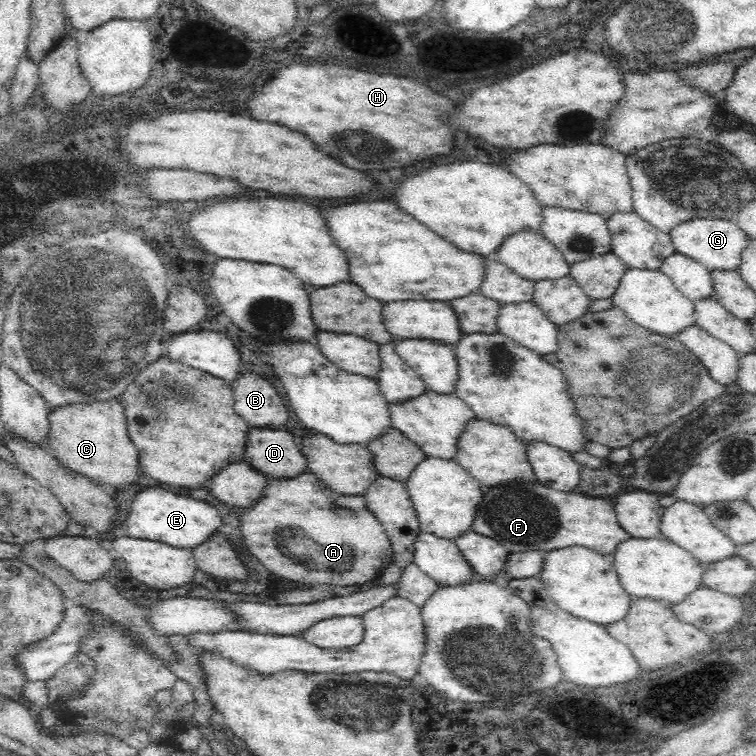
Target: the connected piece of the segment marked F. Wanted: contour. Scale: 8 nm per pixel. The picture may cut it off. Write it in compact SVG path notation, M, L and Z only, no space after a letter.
M514 478L496 486L479 483L482 496L471 530L504 546L509 553L585 546L600 554L612 555L615 546L631 536L618 524L614 506L579 490L556 490L537 480Z

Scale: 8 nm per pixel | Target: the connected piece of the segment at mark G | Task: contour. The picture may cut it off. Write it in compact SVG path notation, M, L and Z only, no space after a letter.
M694 218L672 226L669 233L675 251L701 262L709 271L737 270L739 260L749 241L734 220Z

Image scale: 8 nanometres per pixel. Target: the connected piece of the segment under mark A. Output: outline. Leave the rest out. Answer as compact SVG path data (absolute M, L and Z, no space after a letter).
M308 470L296 478L268 477L266 487L251 504L252 509L244 508L240 530L248 552L280 578L294 582L318 582L322 586L365 587L375 582L382 570L390 565L393 556L385 530L365 509L365 504L362 495L338 494Z

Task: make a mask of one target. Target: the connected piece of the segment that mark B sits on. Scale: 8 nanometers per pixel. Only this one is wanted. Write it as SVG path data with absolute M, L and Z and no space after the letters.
M243 370L239 378L230 383L230 387L232 387L234 399L233 409L250 428L269 428L270 430L285 428L288 422L288 410L274 385L268 380Z

